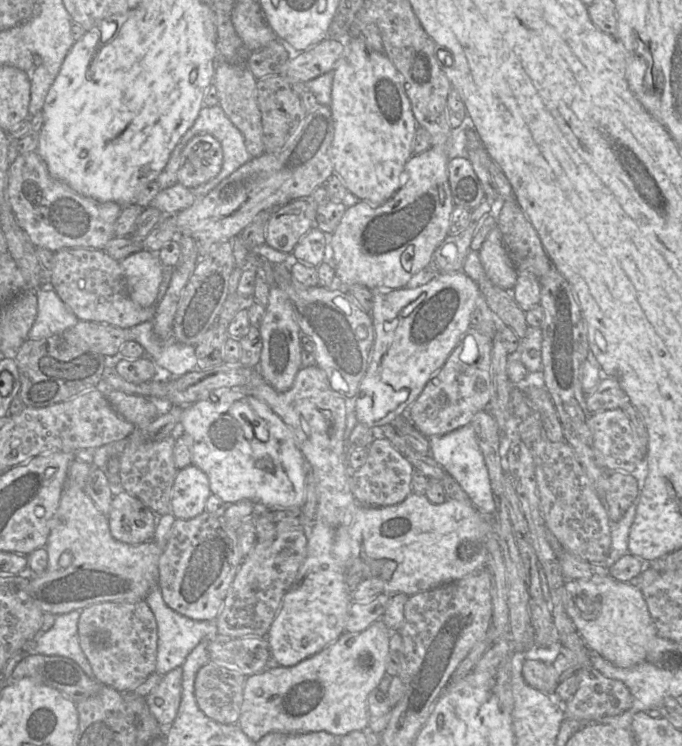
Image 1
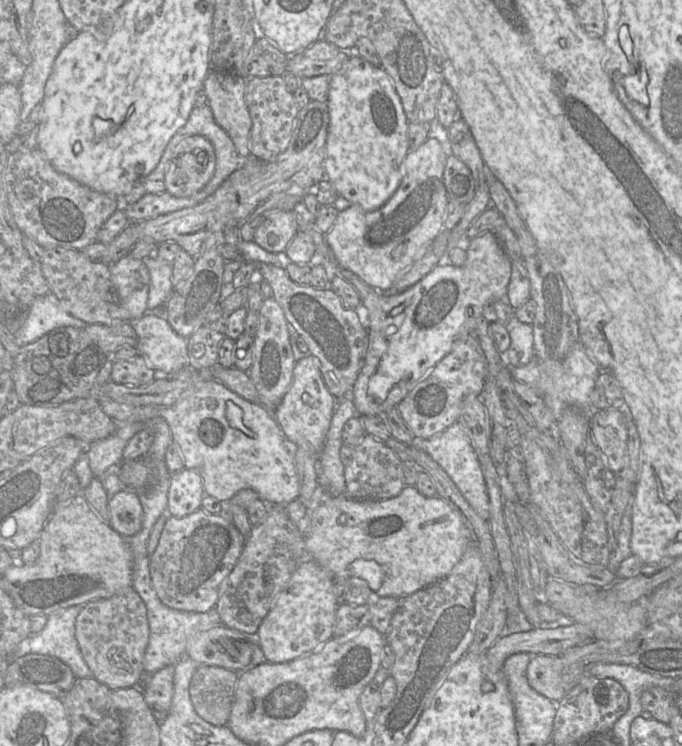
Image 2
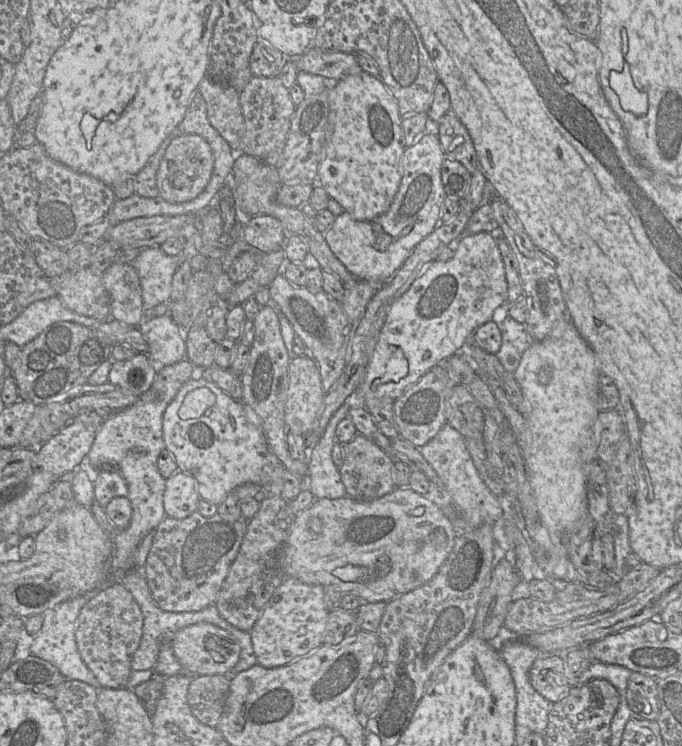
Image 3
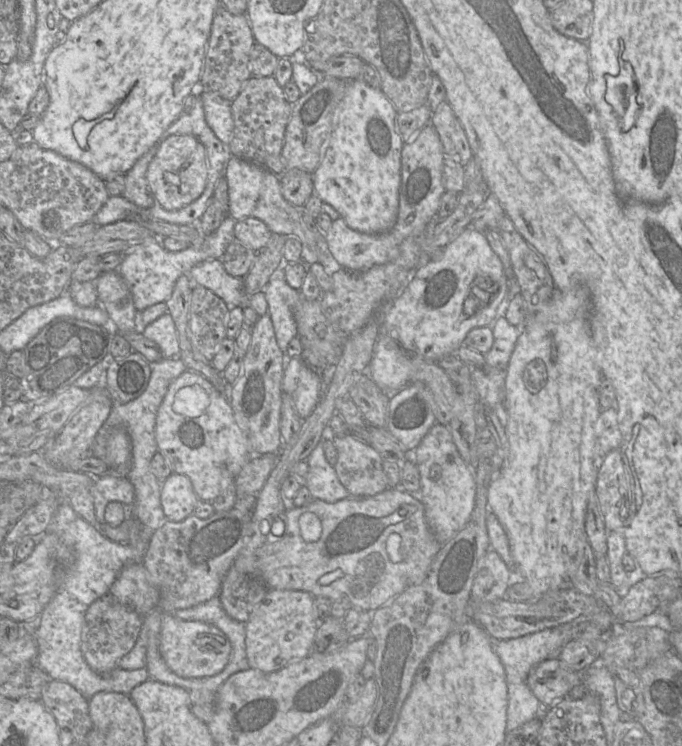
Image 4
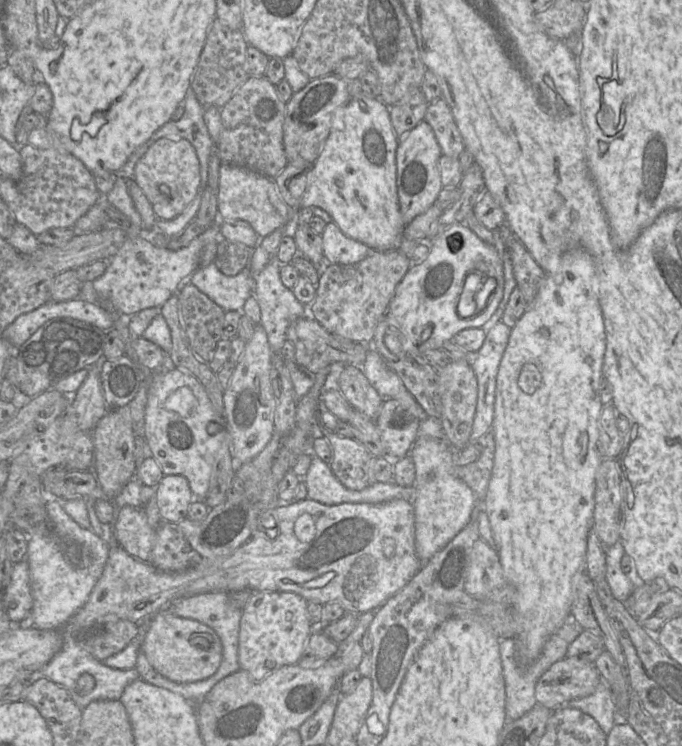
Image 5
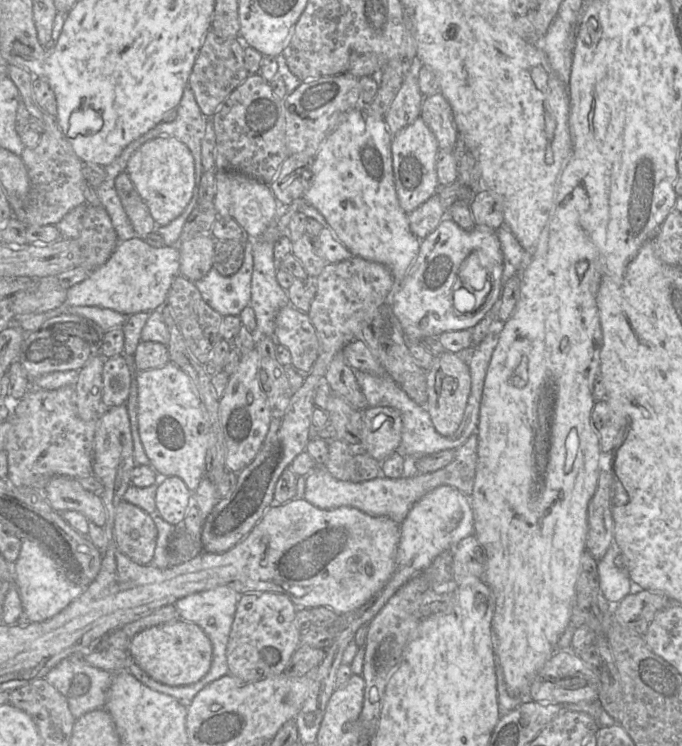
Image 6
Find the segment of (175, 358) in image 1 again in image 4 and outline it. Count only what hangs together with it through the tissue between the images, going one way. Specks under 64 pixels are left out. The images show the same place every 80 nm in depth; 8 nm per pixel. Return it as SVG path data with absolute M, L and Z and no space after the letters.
M169 313L147 325L143 335L159 347L163 359L178 358L179 342L174 321Z

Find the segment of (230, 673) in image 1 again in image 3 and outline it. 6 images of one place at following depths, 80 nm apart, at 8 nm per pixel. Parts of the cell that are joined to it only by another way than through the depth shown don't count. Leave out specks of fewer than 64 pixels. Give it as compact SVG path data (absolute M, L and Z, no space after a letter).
M227 674L195 675L187 699L193 715L216 728L225 709L231 678Z

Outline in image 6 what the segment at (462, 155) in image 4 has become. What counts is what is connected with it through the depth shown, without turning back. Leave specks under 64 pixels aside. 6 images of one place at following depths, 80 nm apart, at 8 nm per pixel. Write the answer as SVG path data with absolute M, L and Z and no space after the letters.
M440 92L423 98L420 116L436 137L438 147L452 151L458 132L451 107Z

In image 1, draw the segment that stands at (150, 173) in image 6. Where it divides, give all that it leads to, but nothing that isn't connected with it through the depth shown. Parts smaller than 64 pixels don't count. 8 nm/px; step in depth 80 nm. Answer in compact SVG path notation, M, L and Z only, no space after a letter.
M198 134L188 141L181 153L177 182L188 188L204 184L220 172L222 161L219 141L210 134Z

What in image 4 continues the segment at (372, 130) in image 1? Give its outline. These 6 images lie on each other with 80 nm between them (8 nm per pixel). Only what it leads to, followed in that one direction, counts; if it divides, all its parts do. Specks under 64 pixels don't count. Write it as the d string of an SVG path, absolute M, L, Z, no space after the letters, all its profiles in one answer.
M357 78L347 82L343 98L339 101L334 110L328 142L321 162L312 174L314 194L324 203L330 204L345 220L348 227L365 234L381 234L388 232L396 223L399 207L399 189L401 183L401 150L404 145L397 126L397 111L391 101L386 97L380 88L373 88L366 84L362 79Z

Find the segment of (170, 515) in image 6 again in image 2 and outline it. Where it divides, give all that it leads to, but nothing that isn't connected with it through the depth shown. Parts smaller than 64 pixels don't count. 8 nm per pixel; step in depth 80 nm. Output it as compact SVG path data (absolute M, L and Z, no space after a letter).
M183 468L170 476L168 515L185 517L201 508L205 495L203 480L194 470Z

